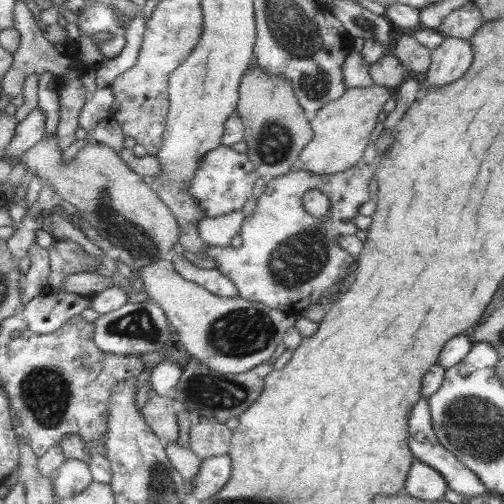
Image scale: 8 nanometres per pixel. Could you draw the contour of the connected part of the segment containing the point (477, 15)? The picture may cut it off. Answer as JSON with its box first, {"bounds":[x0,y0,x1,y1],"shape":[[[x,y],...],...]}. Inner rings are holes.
{"bounds":[436,1,486,40],"shape":[[[468,1],[444,18],[436,31],[445,37],[469,40],[485,22],[486,20],[477,5]]]}

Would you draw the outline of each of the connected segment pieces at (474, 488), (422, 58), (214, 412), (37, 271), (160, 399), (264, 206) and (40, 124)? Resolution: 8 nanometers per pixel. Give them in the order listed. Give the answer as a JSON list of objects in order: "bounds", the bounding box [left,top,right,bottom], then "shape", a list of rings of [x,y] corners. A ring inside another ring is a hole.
[{"bounds":[408,396,489,501],"shape":[[[421,396],[418,402],[412,407],[408,419],[408,428],[408,449],[410,449],[412,455],[420,462],[428,464],[434,468],[434,470],[437,470],[444,477],[449,488],[461,494],[465,498],[465,501],[489,492],[472,470],[461,460],[458,460],[456,455],[448,451],[445,447],[442,447],[442,444],[438,442],[436,433],[432,428],[432,417],[427,398]]]},{"bounds":[394,35,431,72],"shape":[[[402,35],[394,45],[394,56],[414,72],[426,72],[431,63],[431,51],[411,35]]]},{"bounds":[180,359,273,424],"shape":[[[192,359],[192,362],[186,366],[180,390],[184,390],[186,398],[194,398],[194,400],[180,400],[180,406],[186,404],[190,412],[196,412],[204,418],[215,418],[218,422],[225,424],[229,418],[239,417],[255,402],[263,391],[264,380],[270,372],[273,372],[272,361],[259,364],[252,371],[230,375],[212,370],[203,362]]]},{"bounds":[25,245,52,303],"shape":[[[35,245],[30,250],[31,267],[25,282],[25,303],[49,291],[49,278],[52,272],[51,251]]]},{"bounds":[143,395,180,445],"shape":[[[155,395],[146,402],[146,406],[143,408],[149,425],[166,445],[180,440],[179,407],[172,395]]]},{"bounds":[205,161,375,315],"shape":[[[364,161],[335,175],[302,169],[271,178],[252,215],[242,223],[242,245],[226,248],[210,245],[205,257],[218,262],[217,269],[237,285],[237,292],[244,300],[299,315],[311,304],[317,304],[319,297],[345,276],[356,260],[356,256],[339,246],[337,238],[356,234],[354,218],[359,215],[358,208],[375,198],[368,191],[372,180],[374,168]],[[310,189],[319,190],[330,199],[331,207],[325,218],[314,218],[303,207],[302,197]]]},{"bounds":[3,106,48,166],"shape":[[[37,106],[26,119],[20,122],[17,134],[7,152],[9,157],[4,157],[3,161],[14,166],[15,160],[21,154],[42,142],[44,134],[46,134],[46,122],[48,122],[48,116],[44,114],[42,108]]]}]

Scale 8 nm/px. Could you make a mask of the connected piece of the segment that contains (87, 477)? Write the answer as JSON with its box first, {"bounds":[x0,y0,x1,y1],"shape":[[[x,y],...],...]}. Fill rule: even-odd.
{"bounds":[55,459,95,500],"shape":[[[68,459],[62,468],[59,468],[55,489],[57,496],[62,500],[82,494],[94,482],[95,478],[89,462]]]}

